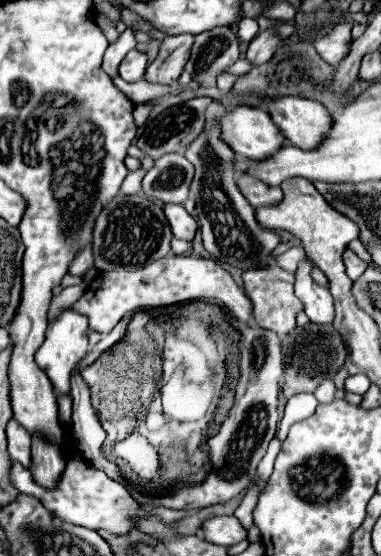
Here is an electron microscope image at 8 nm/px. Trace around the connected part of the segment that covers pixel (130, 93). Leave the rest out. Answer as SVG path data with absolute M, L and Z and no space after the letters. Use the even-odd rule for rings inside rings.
M120 76L112 78L114 80L114 86L120 88L132 102L140 104L140 102L150 102L150 100L160 100L168 94L178 94L182 92L182 86L176 82L172 86L164 86L164 84L152 84L148 80L138 80L134 84L128 84L124 82Z

